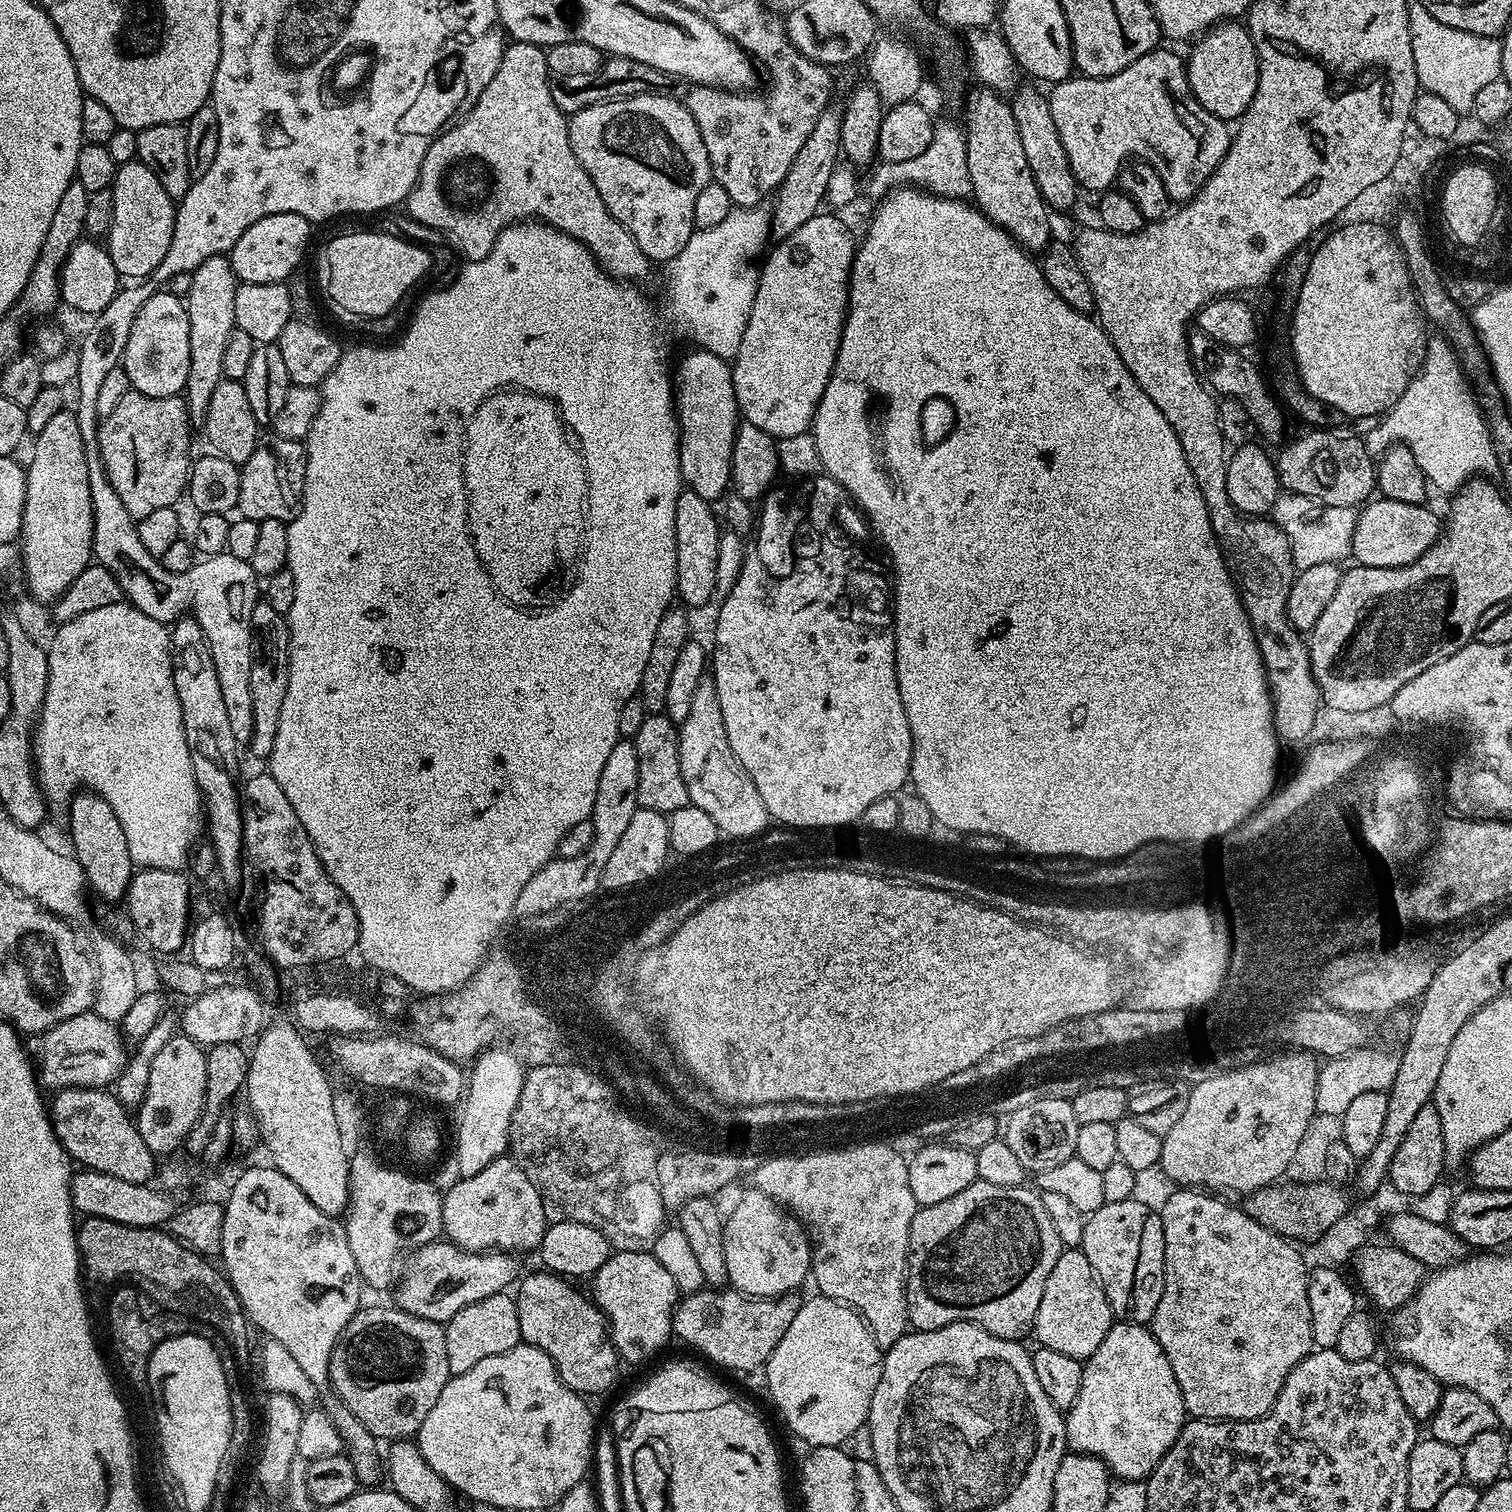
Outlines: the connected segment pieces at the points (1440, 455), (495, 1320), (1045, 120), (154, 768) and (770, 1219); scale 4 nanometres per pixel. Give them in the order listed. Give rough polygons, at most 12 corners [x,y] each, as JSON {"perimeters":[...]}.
{"perimeters":[[[1447,339],[1366,435],[1404,444],[1441,493],[1498,468]],[[508,1292],[470,1302],[443,1329],[449,1377],[522,1342]],[[1017,87],[1010,103],[1018,138],[1049,209],[1076,204],[1047,95]],[[59,625],[39,789],[91,790],[137,869],[189,863],[202,797],[169,629]],[[748,1190],[727,1213],[728,1284],[796,1292],[812,1245],[800,1221]]]}

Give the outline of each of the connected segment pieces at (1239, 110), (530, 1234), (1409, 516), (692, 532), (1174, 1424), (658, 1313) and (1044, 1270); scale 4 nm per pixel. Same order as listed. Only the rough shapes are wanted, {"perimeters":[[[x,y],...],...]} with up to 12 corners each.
{"perimeters":[[[1221,22],[1186,56],[1190,90],[1239,121],[1258,90],[1247,27]],[[515,1159],[443,1193],[443,1235],[468,1252],[539,1249],[546,1219]],[[1376,498],[1359,509],[1350,556],[1406,566],[1441,535],[1424,504]],[[681,491],[674,506],[676,596],[717,595],[722,524]],[[1116,1322],[1083,1361],[1069,1449],[1147,1481],[1186,1423],[1162,1346]],[[613,1251],[591,1277],[623,1363],[673,1339],[678,1289],[651,1251]],[[976,1179],[910,1222],[908,1323],[1033,1327],[1062,1245]]]}

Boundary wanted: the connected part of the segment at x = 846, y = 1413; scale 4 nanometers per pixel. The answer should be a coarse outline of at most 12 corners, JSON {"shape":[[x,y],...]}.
{"shape":[[805,1299],[766,1365],[812,1448],[867,1425],[884,1357],[859,1312]]}

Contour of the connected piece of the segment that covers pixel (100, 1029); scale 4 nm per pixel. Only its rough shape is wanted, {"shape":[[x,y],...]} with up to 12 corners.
{"shape":[[89,1010],[29,1035],[45,1089],[107,1089],[130,1055]]}

